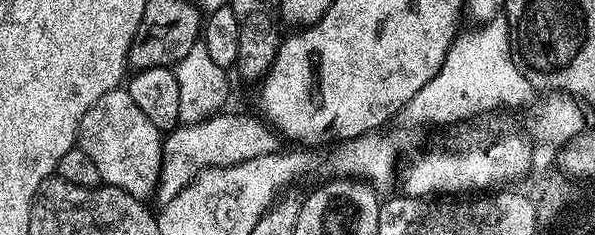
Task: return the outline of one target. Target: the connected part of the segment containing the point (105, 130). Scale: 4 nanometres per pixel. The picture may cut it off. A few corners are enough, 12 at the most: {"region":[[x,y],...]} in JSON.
{"region":[[129,91],[96,99],[76,145],[105,184],[158,188],[163,130]]}

